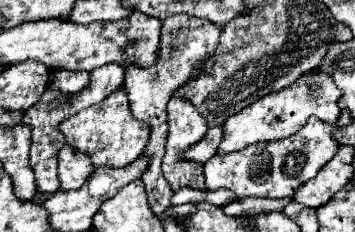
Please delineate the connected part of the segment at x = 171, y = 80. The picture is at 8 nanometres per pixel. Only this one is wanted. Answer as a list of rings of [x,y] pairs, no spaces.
[[[172,16],[164,22],[162,26],[162,40],[160,40],[160,54],[158,54],[158,62],[152,68],[138,68],[138,66],[128,66],[126,68],[126,94],[130,100],[130,108],[132,114],[140,120],[140,122],[148,122],[152,128],[150,134],[150,142],[146,146],[146,156],[150,166],[146,168],[142,182],[148,194],[148,202],[150,208],[156,216],[160,216],[168,206],[170,206],[170,198],[172,198],[172,190],[166,182],[166,178],[162,176],[160,170],[160,162],[164,156],[164,144],[166,144],[166,136],[168,136],[168,116],[166,116],[166,104],[170,100],[170,96],[184,86],[184,82],[188,82],[188,78],[196,76],[196,70],[204,64],[204,60],[212,54],[212,50],[218,46],[218,38],[220,38],[222,28],[202,20],[202,18],[190,18],[190,16]]]

